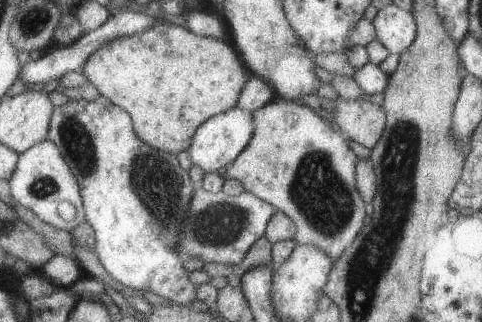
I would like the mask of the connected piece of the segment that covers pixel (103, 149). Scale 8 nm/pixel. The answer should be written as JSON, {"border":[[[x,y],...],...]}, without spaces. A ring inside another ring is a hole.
{"border":[[[98,95],[92,101],[83,99],[67,100],[60,106],[52,106],[52,114],[48,125],[47,139],[53,143],[61,152],[63,159],[66,161],[67,167],[71,170],[73,177],[77,180],[79,193],[82,199],[82,208],[84,209],[84,219],[92,227],[95,238],[94,252],[97,254],[99,263],[105,268],[105,271],[112,277],[113,280],[122,283],[129,289],[137,289],[144,292],[157,294],[169,302],[181,304],[185,306],[187,303],[195,299],[195,288],[191,285],[191,281],[187,278],[186,271],[182,267],[183,257],[178,254],[172,245],[176,242],[176,235],[182,226],[183,217],[186,215],[186,209],[189,205],[190,197],[195,190],[187,176],[187,172],[181,169],[180,163],[177,161],[175,154],[170,154],[158,149],[152,148],[150,145],[143,143],[137,134],[133,131],[130,115],[120,107],[113,105],[113,102],[105,100],[103,96]]]}

